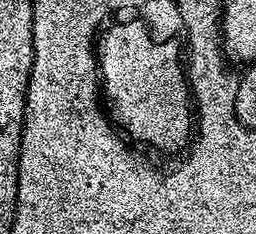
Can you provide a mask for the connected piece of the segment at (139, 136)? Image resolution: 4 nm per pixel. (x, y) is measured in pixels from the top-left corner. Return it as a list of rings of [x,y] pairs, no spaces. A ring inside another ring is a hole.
[[[127,21],[111,22],[101,35],[96,43],[96,58],[100,72],[100,91],[108,104],[111,120],[128,130],[131,140],[151,143],[154,147],[167,147],[170,151],[177,147],[185,148],[192,135],[192,100],[182,60],[182,47],[175,42],[160,43],[156,35],[154,42],[147,42],[146,30],[136,29],[133,23]]]

